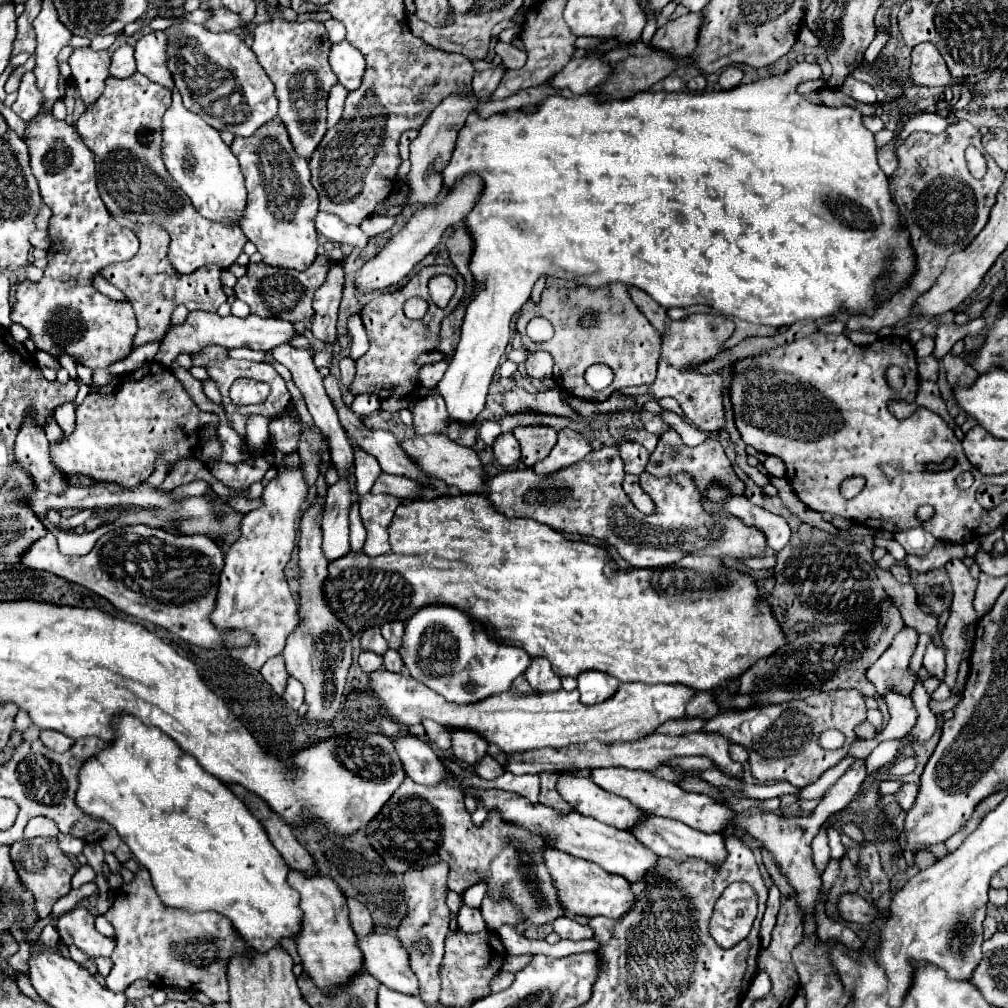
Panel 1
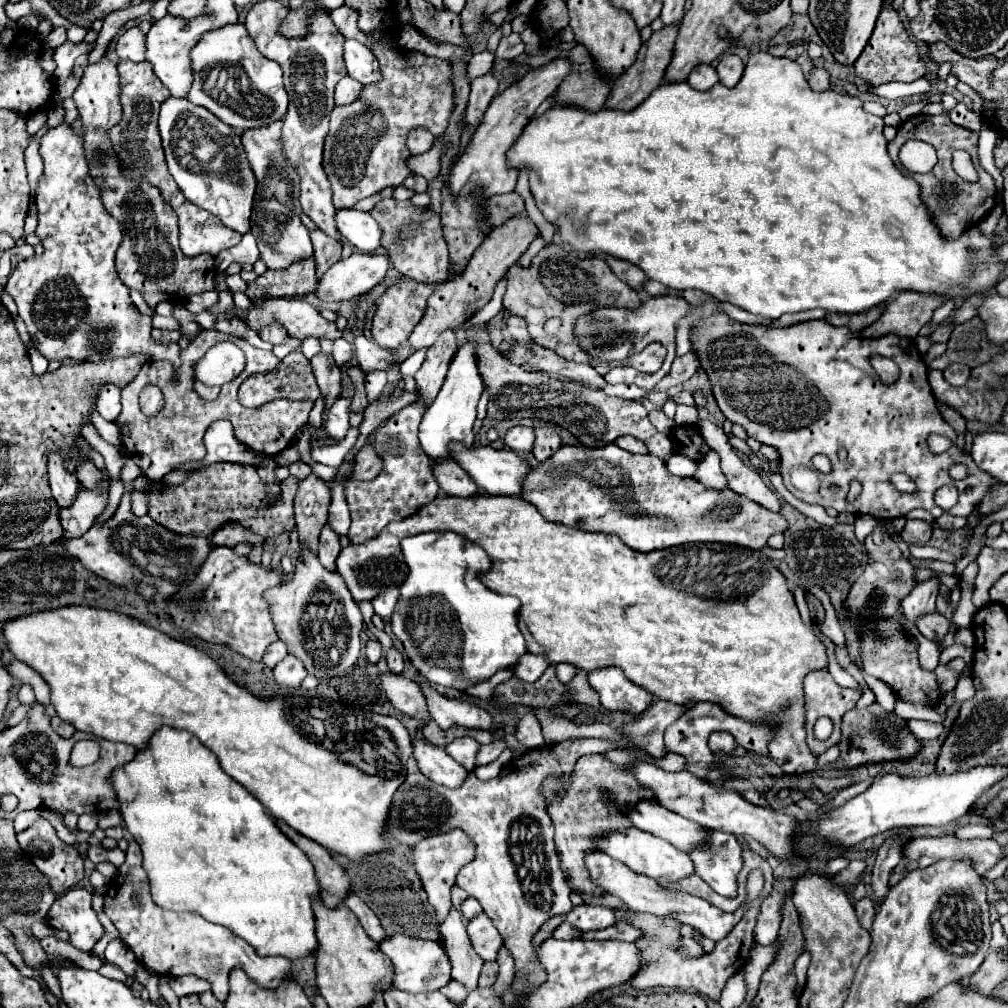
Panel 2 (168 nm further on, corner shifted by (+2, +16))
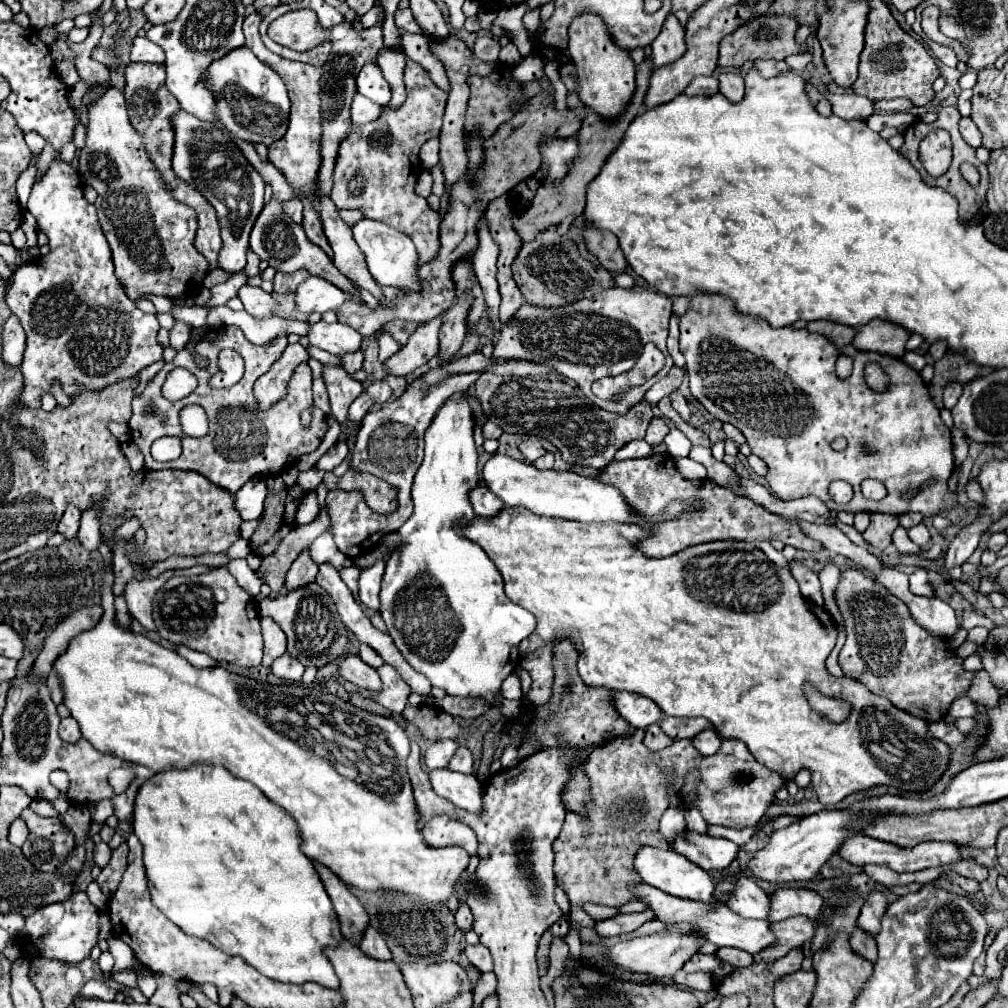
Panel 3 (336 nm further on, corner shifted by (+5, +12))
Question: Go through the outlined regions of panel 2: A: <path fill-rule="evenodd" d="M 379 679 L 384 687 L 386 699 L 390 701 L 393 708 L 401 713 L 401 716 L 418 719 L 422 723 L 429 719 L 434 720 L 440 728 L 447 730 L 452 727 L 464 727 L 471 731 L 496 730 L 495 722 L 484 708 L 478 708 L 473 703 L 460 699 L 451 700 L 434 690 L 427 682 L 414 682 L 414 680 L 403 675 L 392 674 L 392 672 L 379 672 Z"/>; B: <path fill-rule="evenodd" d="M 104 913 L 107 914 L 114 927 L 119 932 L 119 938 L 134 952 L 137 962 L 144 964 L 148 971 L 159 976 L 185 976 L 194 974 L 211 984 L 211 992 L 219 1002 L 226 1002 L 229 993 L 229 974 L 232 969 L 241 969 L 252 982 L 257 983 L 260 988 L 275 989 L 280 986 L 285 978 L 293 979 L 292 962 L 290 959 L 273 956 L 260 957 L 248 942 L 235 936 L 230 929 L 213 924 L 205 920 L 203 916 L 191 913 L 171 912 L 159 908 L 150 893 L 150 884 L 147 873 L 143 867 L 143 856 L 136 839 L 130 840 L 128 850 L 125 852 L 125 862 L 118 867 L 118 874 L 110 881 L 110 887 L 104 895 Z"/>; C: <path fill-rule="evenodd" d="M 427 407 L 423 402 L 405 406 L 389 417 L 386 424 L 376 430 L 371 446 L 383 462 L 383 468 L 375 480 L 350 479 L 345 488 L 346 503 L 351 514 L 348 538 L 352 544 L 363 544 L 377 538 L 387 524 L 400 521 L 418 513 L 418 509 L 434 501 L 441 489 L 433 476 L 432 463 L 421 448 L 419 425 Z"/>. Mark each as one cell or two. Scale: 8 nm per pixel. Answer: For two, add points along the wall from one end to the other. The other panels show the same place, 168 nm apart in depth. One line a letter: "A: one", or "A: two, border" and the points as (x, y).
A: two, border (417, 683), (423, 693), (427, 712), (431, 718)
B: one
C: one

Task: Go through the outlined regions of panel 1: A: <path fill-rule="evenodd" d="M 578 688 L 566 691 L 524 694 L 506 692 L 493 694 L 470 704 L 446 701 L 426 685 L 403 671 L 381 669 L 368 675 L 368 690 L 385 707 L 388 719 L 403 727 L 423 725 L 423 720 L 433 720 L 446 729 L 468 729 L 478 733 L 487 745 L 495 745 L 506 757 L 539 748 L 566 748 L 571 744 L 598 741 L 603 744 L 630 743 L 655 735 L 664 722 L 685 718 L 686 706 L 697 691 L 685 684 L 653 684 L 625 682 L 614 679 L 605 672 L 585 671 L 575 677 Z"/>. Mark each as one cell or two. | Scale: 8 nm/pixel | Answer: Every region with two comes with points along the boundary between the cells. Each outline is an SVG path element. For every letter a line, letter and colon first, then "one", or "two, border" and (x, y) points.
A: two, border (620, 682), (616, 691), (608, 698), (597, 703), (584, 703), (578, 697), (577, 689)

